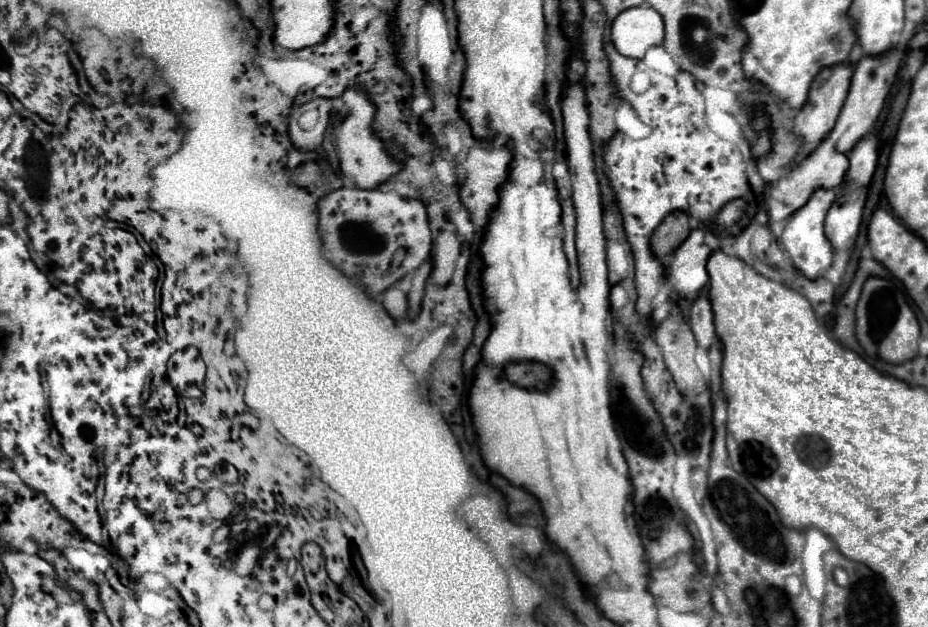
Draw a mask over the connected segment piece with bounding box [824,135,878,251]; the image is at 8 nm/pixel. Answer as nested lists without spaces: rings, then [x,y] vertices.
[[[872,135],[864,137],[850,151],[850,169],[846,171],[846,177],[844,177],[844,183],[840,185],[840,189],[834,189],[836,191],[836,201],[832,203],[832,207],[826,215],[826,225],[824,225],[826,237],[836,251],[848,249],[850,241],[858,233],[858,227],[860,227],[860,221],[862,221],[862,209],[864,209],[864,203],[866,203],[870,179],[872,179],[874,169],[876,169],[876,161],[878,161],[878,141]]]

